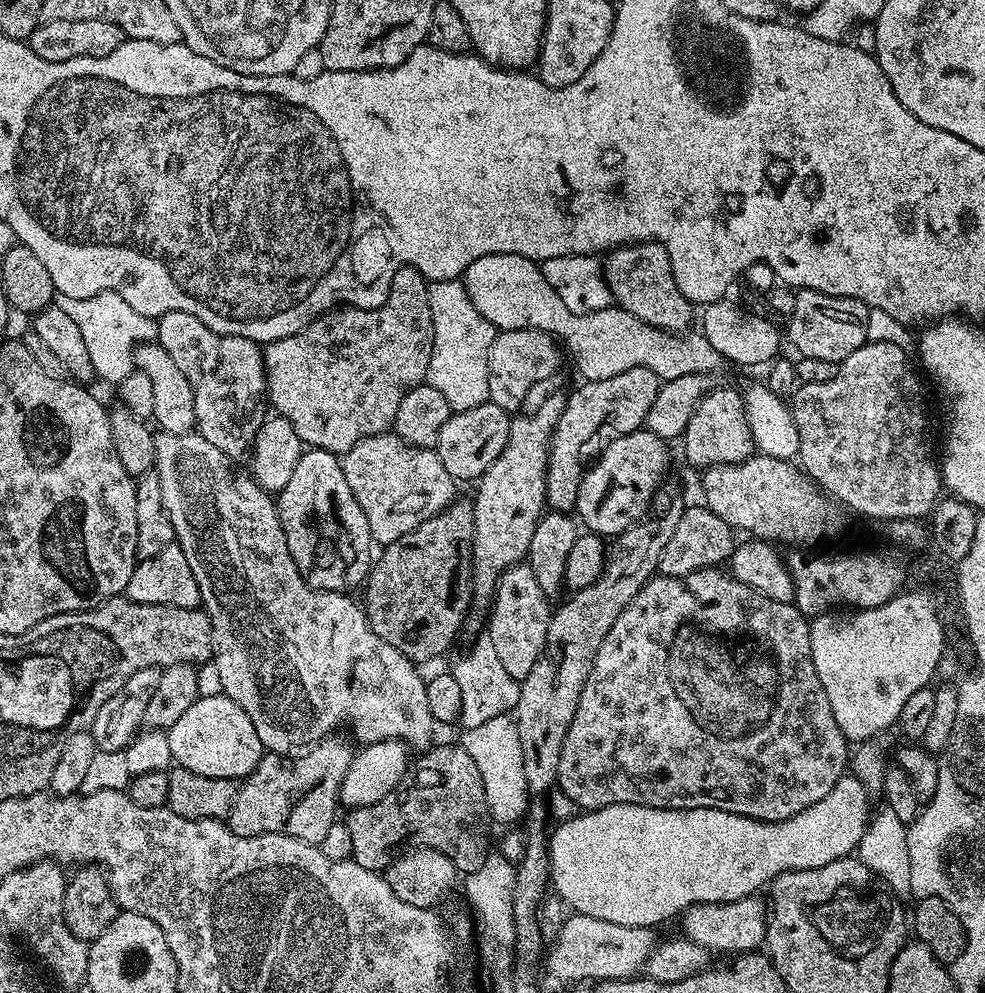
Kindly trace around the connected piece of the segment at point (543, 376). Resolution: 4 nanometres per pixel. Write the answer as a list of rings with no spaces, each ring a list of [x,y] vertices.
[[[536,330],[499,331],[490,348],[489,403],[502,407],[509,414],[517,413],[531,388],[554,375],[560,366],[557,341],[548,333]]]

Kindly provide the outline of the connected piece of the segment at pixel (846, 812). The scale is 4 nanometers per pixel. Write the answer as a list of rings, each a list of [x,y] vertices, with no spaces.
[[[845,774],[836,783],[834,790],[830,790],[830,794],[826,794],[826,798],[822,798],[822,802],[814,802],[814,806],[806,806],[806,810],[802,810],[785,820],[755,820],[713,808],[648,808],[644,804],[615,804],[605,808],[584,810],[577,814],[573,820],[557,823],[555,825],[557,828],[553,832],[551,829],[548,836],[548,861],[552,867],[550,884],[555,895],[562,897],[573,913],[590,918],[602,918],[602,922],[618,922],[618,926],[655,929],[656,924],[662,923],[663,920],[672,920],[676,915],[677,919],[681,913],[694,904],[734,902],[738,898],[757,895],[761,891],[759,888],[764,883],[765,887],[784,872],[821,868],[835,860],[851,857],[857,851],[860,840],[869,826],[868,797],[870,797],[870,792],[864,787],[862,781],[854,774]]]

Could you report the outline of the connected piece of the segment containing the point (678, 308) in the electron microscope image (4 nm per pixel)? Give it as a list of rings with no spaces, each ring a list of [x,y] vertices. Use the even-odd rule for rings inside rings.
[[[647,240],[641,244],[614,248],[607,253],[603,266],[613,301],[634,314],[634,318],[642,318],[642,322],[667,332],[684,334],[693,327],[694,305],[682,294],[682,290],[678,290],[678,282],[674,282],[674,270],[670,264],[670,254],[666,254],[666,246]]]

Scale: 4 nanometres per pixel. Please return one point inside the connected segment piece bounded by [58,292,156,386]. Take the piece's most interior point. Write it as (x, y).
(111, 328)

